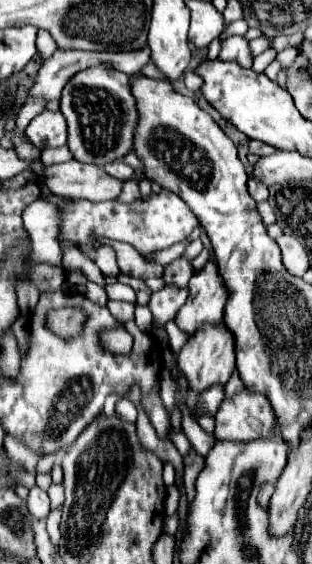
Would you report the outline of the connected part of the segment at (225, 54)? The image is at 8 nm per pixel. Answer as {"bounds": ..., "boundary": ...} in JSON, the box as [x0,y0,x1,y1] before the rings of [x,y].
{"bounds":[219,36,253,68],"boundary":[[[231,36],[221,44],[219,60],[231,60],[241,64],[243,68],[251,68],[253,58],[249,52],[249,42],[243,36]]]}

